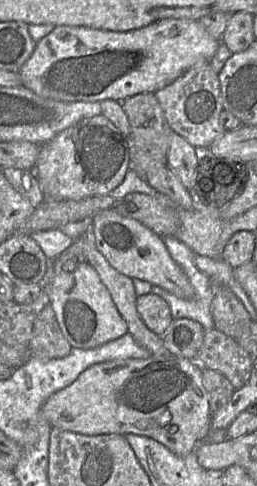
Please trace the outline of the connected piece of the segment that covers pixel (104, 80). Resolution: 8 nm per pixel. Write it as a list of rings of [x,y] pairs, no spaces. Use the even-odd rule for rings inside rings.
[[[166,18],[124,32],[61,25],[36,42],[32,55],[18,72],[21,85],[44,98],[64,102],[101,102],[106,99],[122,102],[135,94],[155,93],[195,64],[209,62],[220,43],[220,39],[212,37],[199,20]]]

